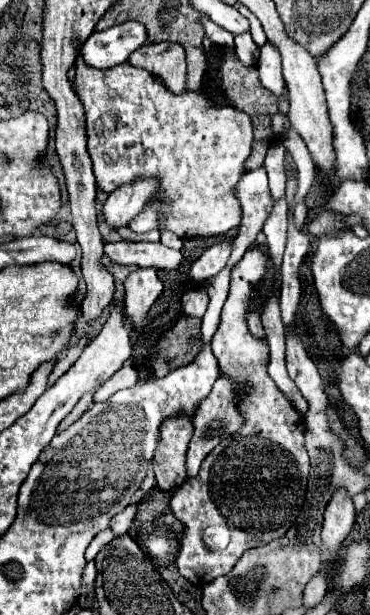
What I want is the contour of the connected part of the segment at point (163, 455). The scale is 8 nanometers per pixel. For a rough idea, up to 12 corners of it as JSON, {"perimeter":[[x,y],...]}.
{"perimeter":[[187,417],[161,425],[153,459],[157,487],[175,491],[187,479],[193,437]]}

